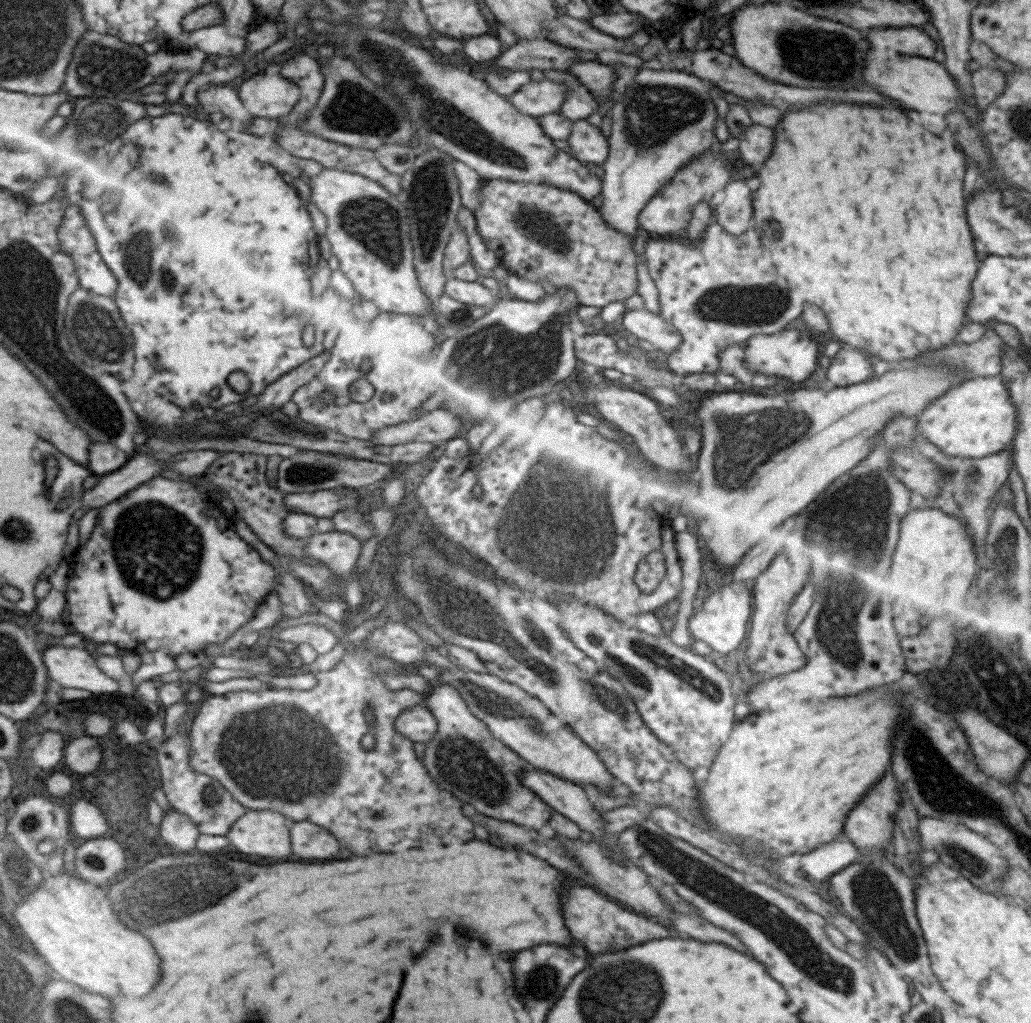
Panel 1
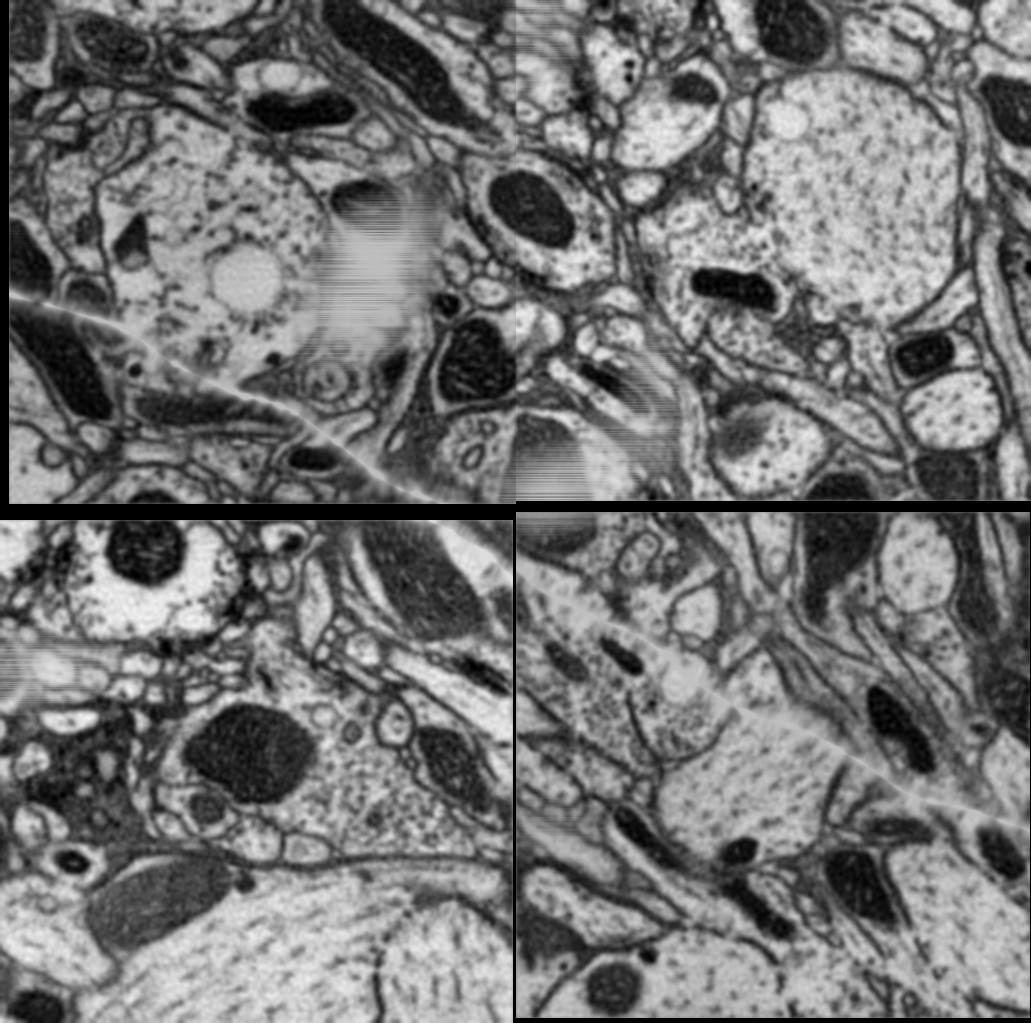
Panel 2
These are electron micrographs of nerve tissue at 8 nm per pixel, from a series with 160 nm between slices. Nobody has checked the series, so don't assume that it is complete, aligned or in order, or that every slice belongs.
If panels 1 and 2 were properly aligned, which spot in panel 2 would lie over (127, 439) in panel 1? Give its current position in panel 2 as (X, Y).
(135, 431)

